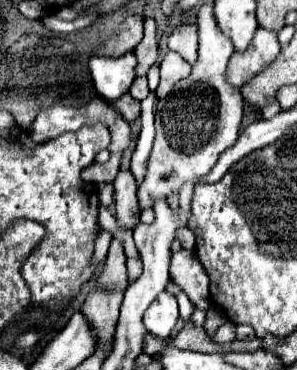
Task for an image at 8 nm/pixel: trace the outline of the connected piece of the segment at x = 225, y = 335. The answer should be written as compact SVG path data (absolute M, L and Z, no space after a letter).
M229 321L219 327L213 337L213 341L217 341L217 343L231 343L233 339L235 339L235 327Z

